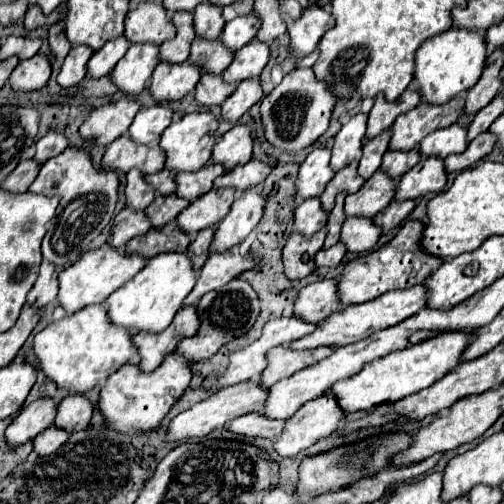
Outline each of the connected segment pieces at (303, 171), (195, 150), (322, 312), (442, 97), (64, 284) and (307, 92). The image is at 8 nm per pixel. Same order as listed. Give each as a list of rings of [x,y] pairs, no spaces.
[[[328,147],[314,149],[300,165],[300,171],[296,177],[294,201],[300,203],[304,199],[318,197],[332,177],[334,177],[334,171],[330,169],[330,149]]]
[[[210,111],[186,113],[174,121],[160,139],[160,147],[166,153],[166,167],[176,173],[202,169],[212,155],[216,127],[218,119]]]
[[[322,279],[304,287],[294,303],[294,313],[310,323],[320,323],[342,307],[336,293],[336,279]]]
[[[452,27],[432,39],[426,39],[416,51],[414,59],[414,79],[418,81],[418,93],[428,105],[444,105],[452,97],[458,97],[462,91],[476,85],[482,75],[486,59],[484,33]]]
[[[104,243],[100,249],[94,249],[82,255],[74,265],[70,265],[58,275],[58,281],[60,281],[58,303],[68,315],[74,315],[78,309],[84,309],[88,305],[100,305],[108,299],[110,293],[114,293],[126,281],[130,281],[144,265],[146,265],[146,259],[138,255],[126,255],[124,251],[118,251],[108,243]]]
[[[296,67],[282,79],[276,89],[272,89],[272,93],[262,99],[260,115],[264,125],[264,137],[272,147],[280,151],[298,153],[314,145],[316,139],[326,133],[334,103],[336,97],[332,97],[332,91],[328,91],[324,81],[316,81],[312,69]]]

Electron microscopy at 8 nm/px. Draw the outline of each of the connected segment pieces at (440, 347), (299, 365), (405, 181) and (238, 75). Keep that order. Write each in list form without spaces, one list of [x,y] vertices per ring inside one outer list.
[[[454,331],[454,333],[442,333],[428,341],[410,345],[402,351],[390,353],[388,357],[382,357],[366,365],[354,377],[338,381],[332,387],[332,393],[336,395],[340,407],[346,413],[352,413],[358,409],[372,409],[372,405],[380,405],[380,403],[400,401],[420,389],[434,385],[444,375],[448,375],[452,369],[456,369],[460,365],[460,357],[464,349],[472,343],[472,339],[474,339],[474,331]]]
[[[280,345],[268,351],[268,367],[264,369],[260,383],[264,387],[272,387],[276,381],[290,377],[292,373],[306,369],[334,353],[332,347],[322,345],[320,349],[288,349],[288,345]]]
[[[428,157],[428,161],[420,161],[412,167],[400,181],[396,183],[396,201],[420,199],[428,193],[440,193],[446,187],[446,171],[444,163],[438,157]]]
[[[252,39],[248,45],[244,45],[240,51],[236,51],[232,65],[222,73],[222,79],[226,83],[240,83],[244,79],[258,79],[264,65],[268,63],[268,55],[270,55],[268,45]]]

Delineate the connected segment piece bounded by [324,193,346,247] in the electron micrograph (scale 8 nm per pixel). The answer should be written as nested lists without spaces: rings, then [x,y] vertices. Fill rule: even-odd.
[[[344,193],[342,195],[338,195],[336,197],[336,205],[334,205],[334,209],[330,211],[330,215],[328,215],[328,223],[326,223],[326,229],[328,229],[328,235],[326,235],[326,241],[324,241],[324,247],[332,247],[332,245],[336,245],[338,243],[338,239],[340,239],[340,227],[342,227],[342,223],[344,223]]]

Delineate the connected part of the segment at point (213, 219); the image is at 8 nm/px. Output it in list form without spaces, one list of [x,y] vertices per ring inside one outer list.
[[[210,189],[206,195],[190,203],[176,217],[176,223],[184,233],[194,237],[198,231],[220,223],[226,217],[232,201],[234,201],[234,189]]]

